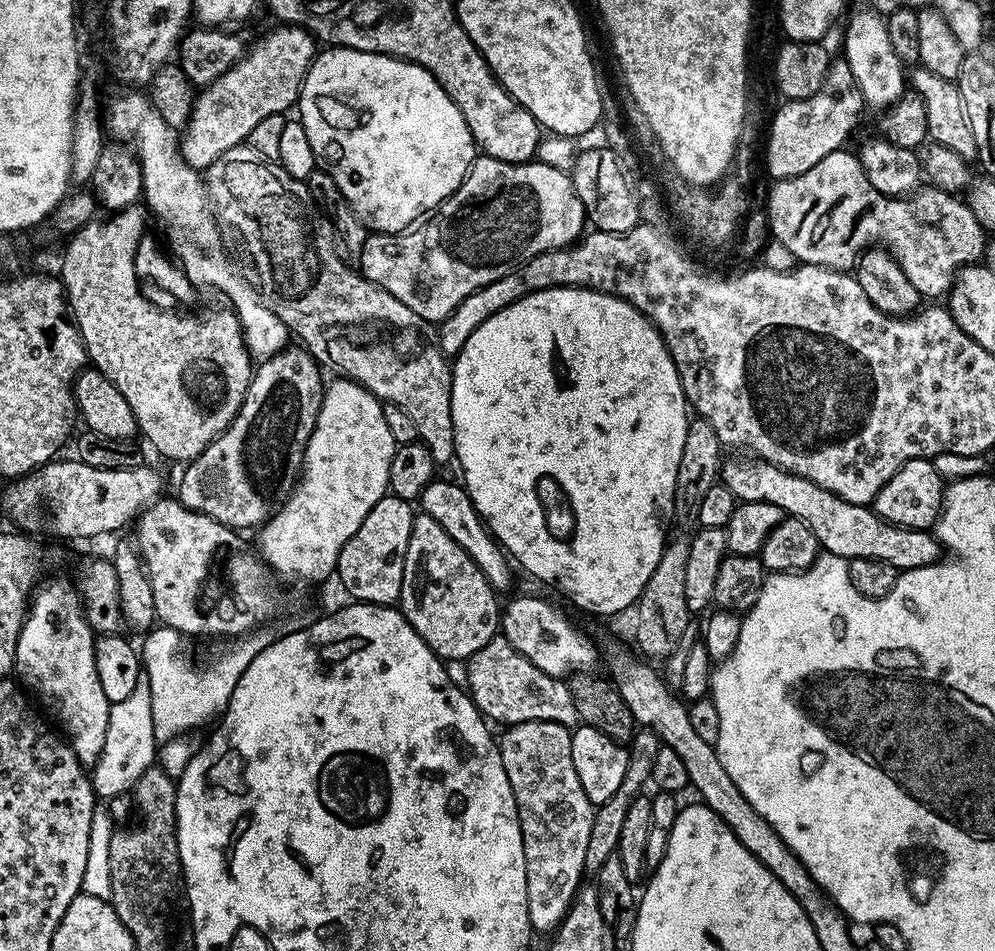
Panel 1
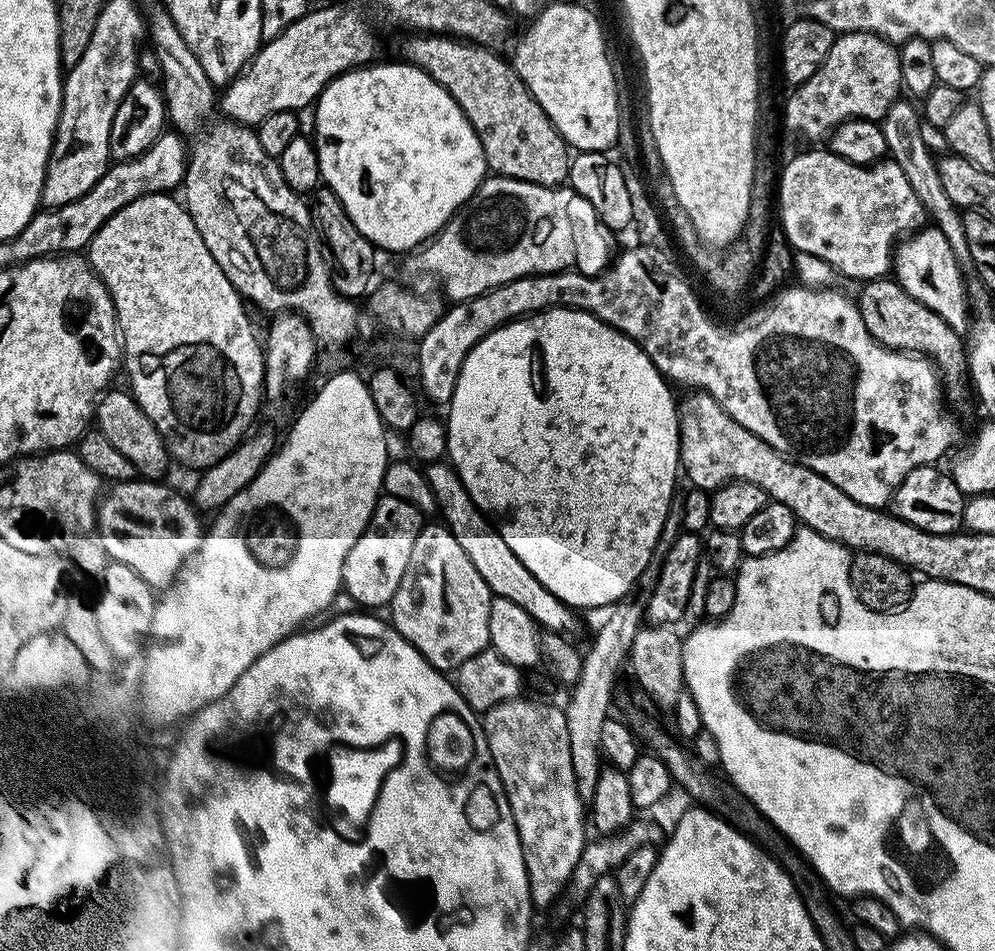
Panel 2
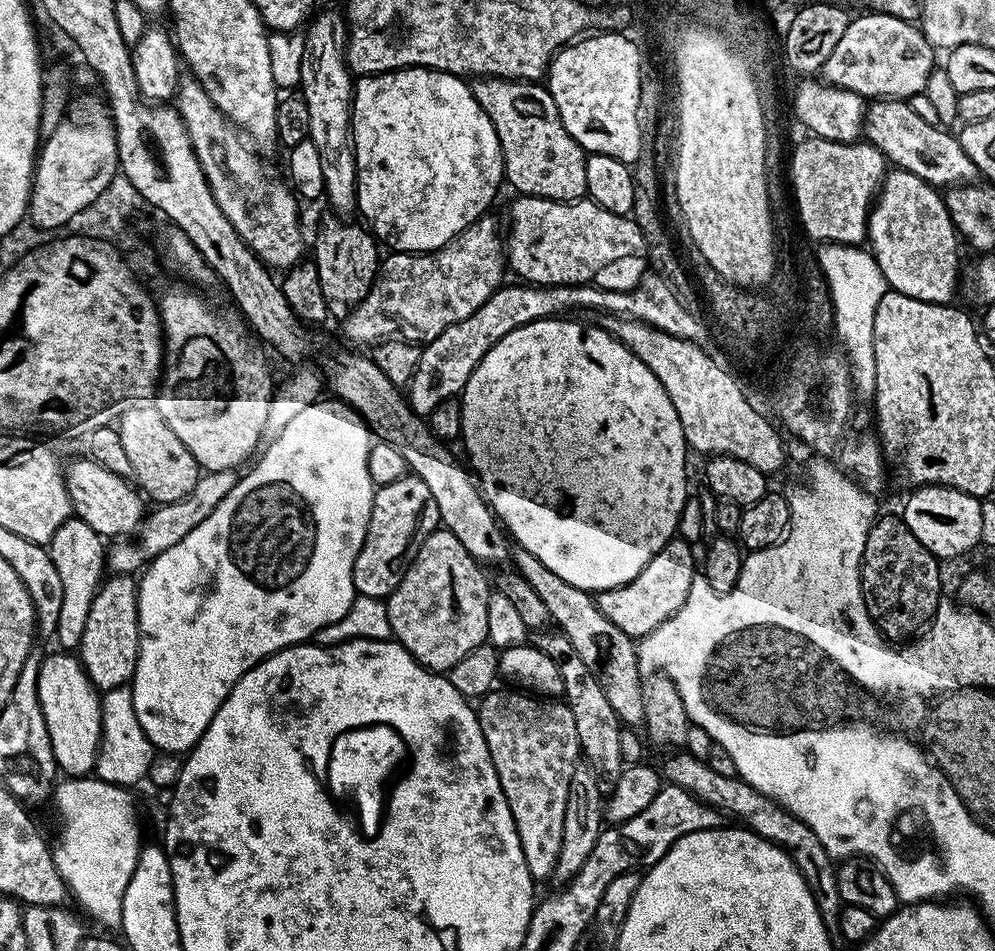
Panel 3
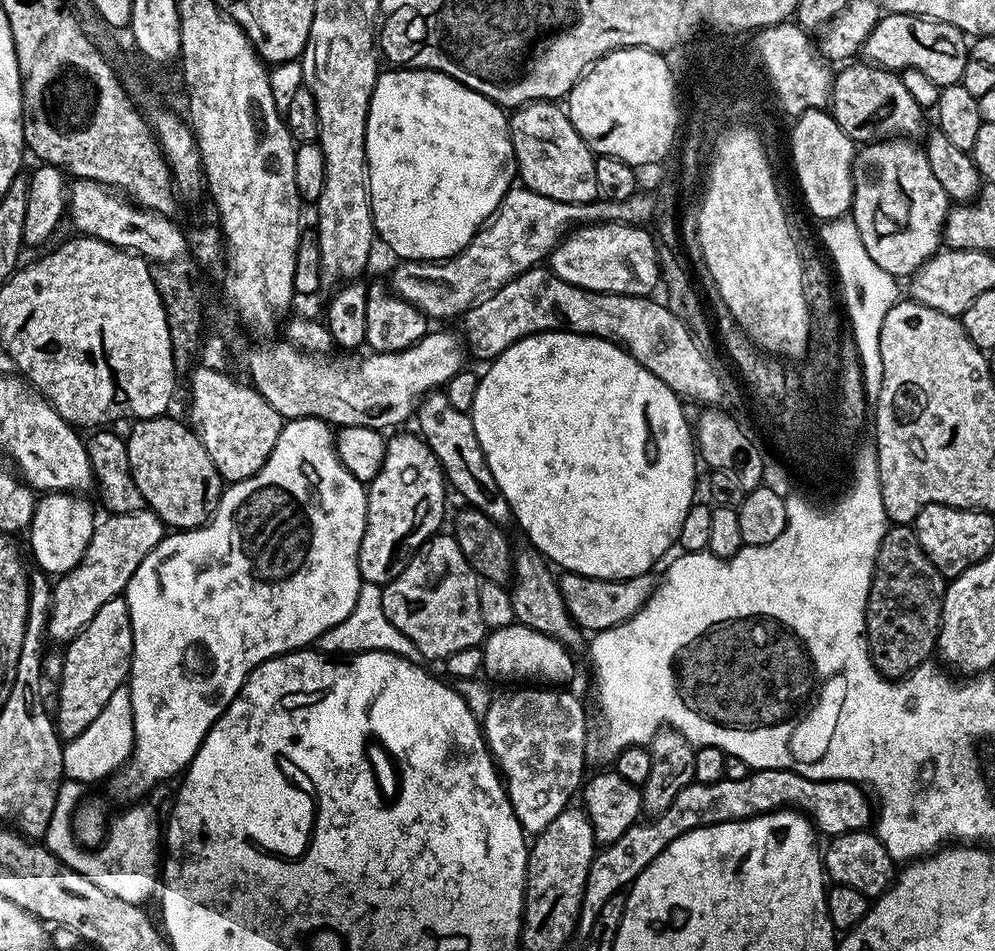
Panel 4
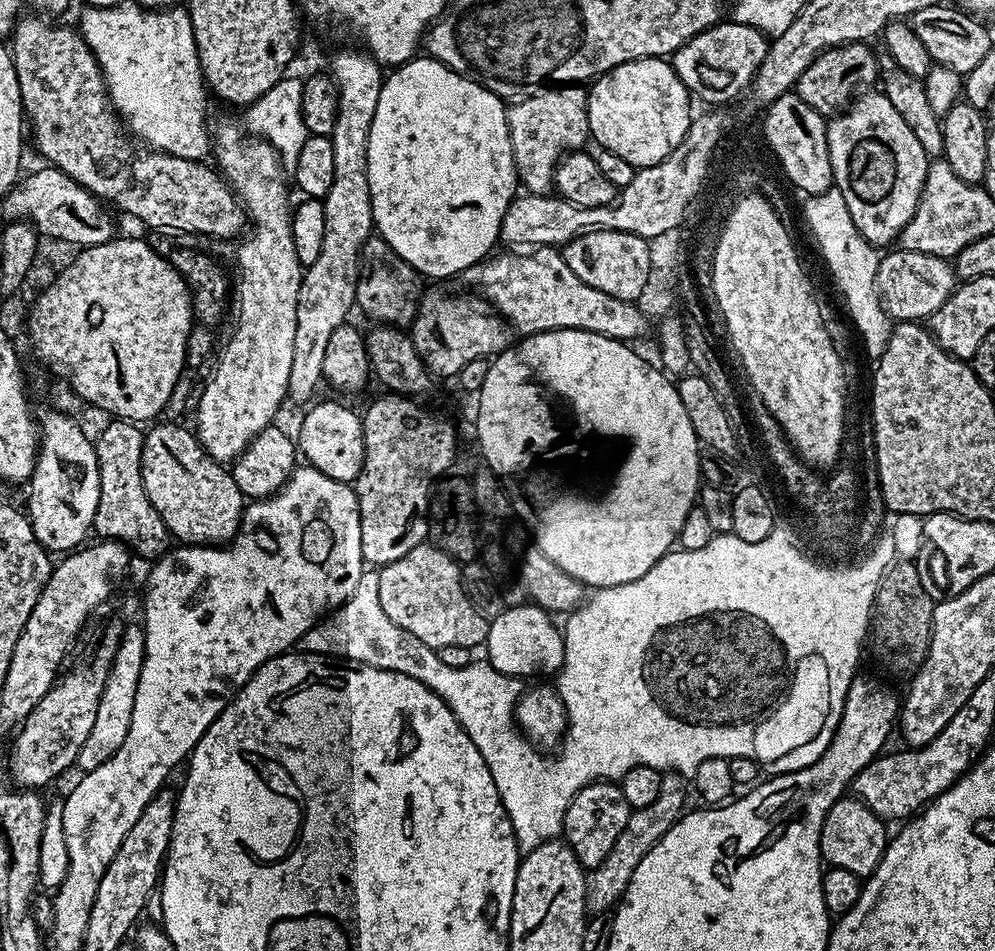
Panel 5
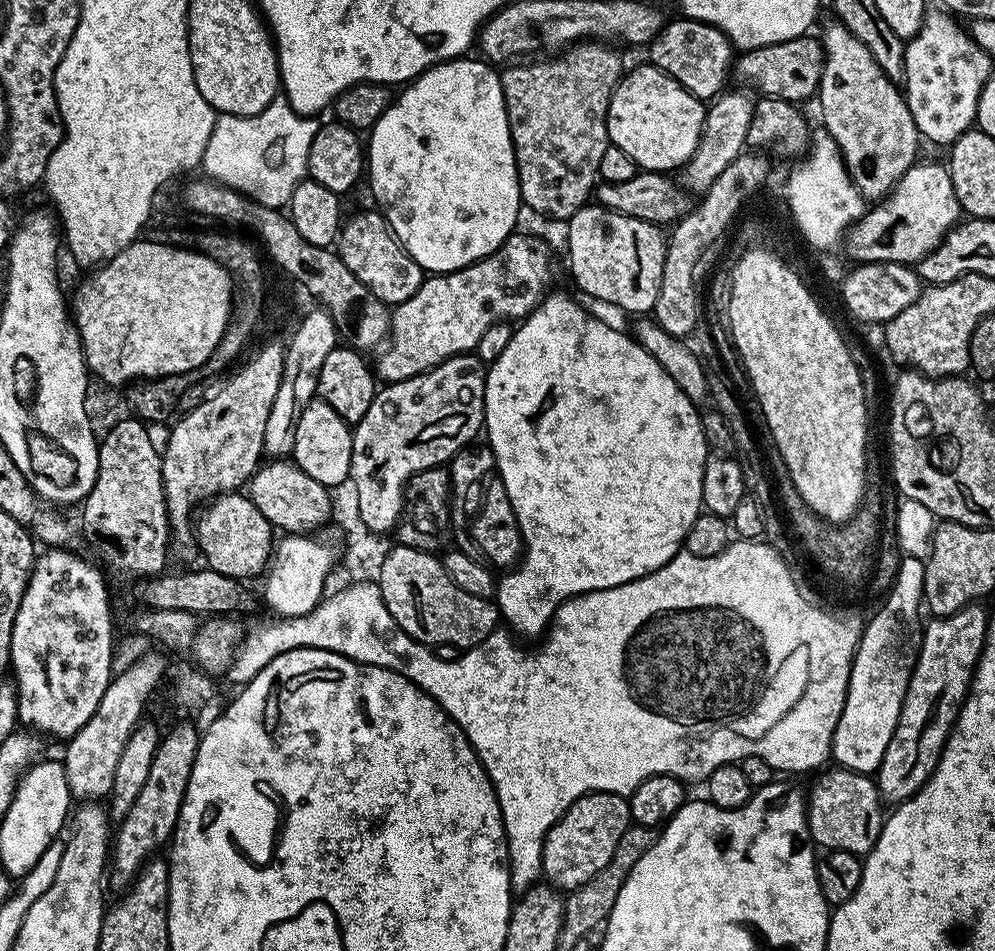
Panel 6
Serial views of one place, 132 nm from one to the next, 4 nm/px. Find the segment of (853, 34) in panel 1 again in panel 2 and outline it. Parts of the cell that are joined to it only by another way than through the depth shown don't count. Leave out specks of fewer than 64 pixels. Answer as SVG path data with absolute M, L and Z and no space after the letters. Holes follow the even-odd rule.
M908 98L895 100L890 106L882 121L888 156L895 164L902 166L902 174L914 186L914 194L918 194L918 202L922 202L925 213L934 219L934 227L946 234L946 242L950 242L950 250L960 259L961 265L971 265L970 246L966 242L966 230L964 229L964 218L961 209L957 208L950 198L946 198L946 186L940 177L940 166L937 157L929 152L926 142L922 142L920 125L922 123L921 113L911 104Z

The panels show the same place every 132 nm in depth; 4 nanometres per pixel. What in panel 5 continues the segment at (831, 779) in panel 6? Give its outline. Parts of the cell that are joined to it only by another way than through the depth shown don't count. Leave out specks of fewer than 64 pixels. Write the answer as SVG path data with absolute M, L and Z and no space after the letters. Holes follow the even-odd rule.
M845 794L840 797L824 819L820 831L820 858L825 865L842 870L850 870L850 874L867 878L874 874L878 862L882 862L882 854L888 849L890 839L889 825L881 820L870 806L857 800L855 795Z

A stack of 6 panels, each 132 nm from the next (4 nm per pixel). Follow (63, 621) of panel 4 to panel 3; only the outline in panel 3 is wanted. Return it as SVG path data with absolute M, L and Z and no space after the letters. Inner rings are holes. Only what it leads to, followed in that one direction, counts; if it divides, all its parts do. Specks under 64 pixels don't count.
M235 471L204 472L194 486L194 490L190 490L190 494L186 494L186 498L178 498L178 502L169 504L156 504L153 512L151 509L141 520L134 538L117 539L113 543L116 545L113 548L111 545L107 549L107 571L112 574L139 573L141 569L151 564L152 559L158 554L162 554L166 550L170 550L170 546L182 542L182 538L186 538L186 534L190 534L190 530L194 530L194 526L206 522L206 518L210 518L210 514L214 514L214 510L218 510L218 502L222 502L222 498L226 498L226 494L230 494L230 490L234 490L237 479Z

